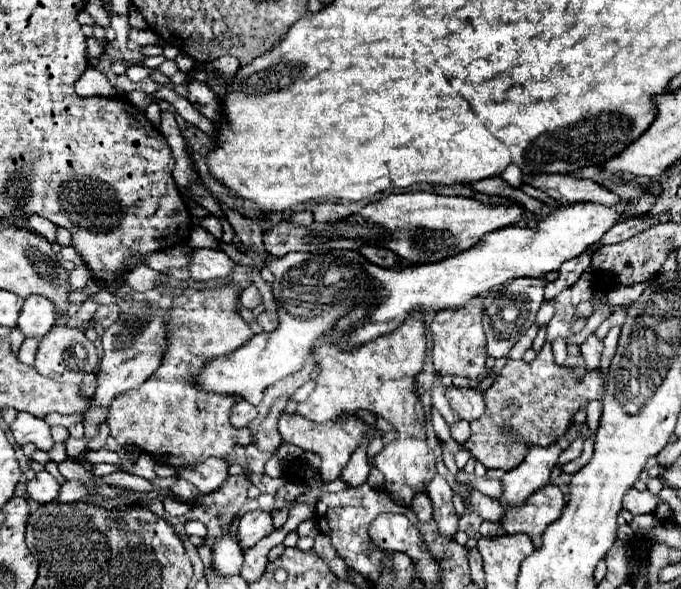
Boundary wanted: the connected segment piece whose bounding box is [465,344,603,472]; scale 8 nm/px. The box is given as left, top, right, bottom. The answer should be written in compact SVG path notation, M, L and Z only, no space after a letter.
M545 344L533 362L527 364L523 360L509 360L503 366L495 384L485 390L487 410L479 420L471 422L471 438L467 440L465 448L485 468L503 468L505 472L509 472L523 462L523 458L527 456L527 452L533 446L547 446L547 444L555 442L557 438L561 438L565 434L565 430L571 426L573 414L579 410L579 406L593 398L601 398L601 392L603 392L603 380L601 380L599 370L585 374L581 380L577 380L573 370L565 370L555 364L551 344Z

